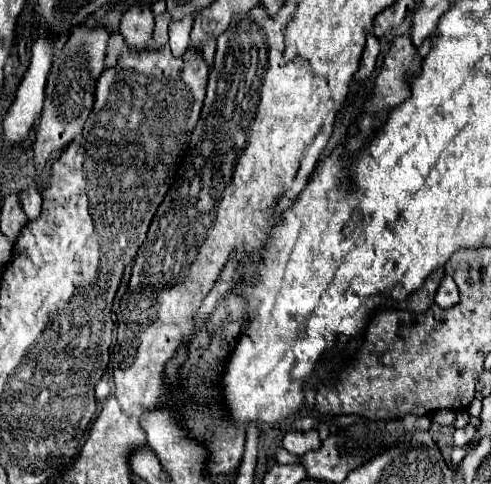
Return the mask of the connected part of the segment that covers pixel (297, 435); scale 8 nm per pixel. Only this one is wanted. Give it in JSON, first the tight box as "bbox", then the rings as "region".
{"bbox":[283,429,321,457],"region":[[[309,429],[305,433],[303,431],[289,431],[283,437],[283,447],[297,457],[303,457],[303,453],[307,453],[307,451],[319,449],[319,445],[321,445],[321,439],[315,429]]]}

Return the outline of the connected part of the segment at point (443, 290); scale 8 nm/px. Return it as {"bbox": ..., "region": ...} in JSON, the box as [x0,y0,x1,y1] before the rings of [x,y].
{"bbox":[435,275,459,307],"region":[[[445,275],[437,287],[437,293],[435,293],[435,303],[439,307],[453,307],[455,301],[459,301],[459,289],[455,285],[455,281]]]}

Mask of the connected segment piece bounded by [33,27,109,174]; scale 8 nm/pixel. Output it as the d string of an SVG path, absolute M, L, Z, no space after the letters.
M77 27L65 43L59 59L53 63L45 89L45 107L33 143L34 166L38 174L45 168L51 151L67 147L73 137L81 135L95 101L95 83L103 71L107 41L109 33L103 27Z

